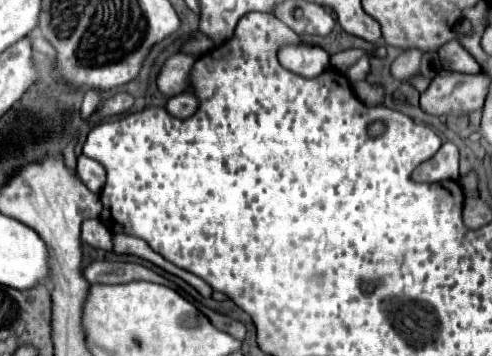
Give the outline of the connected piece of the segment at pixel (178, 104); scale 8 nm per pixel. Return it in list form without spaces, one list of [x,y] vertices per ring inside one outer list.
[[[185,91],[185,93],[181,93],[181,95],[175,95],[175,97],[171,97],[169,103],[167,103],[167,111],[169,111],[171,115],[179,117],[179,119],[191,117],[191,115],[197,111],[197,107],[199,107],[199,101],[197,101],[197,97],[195,97],[193,91]]]

